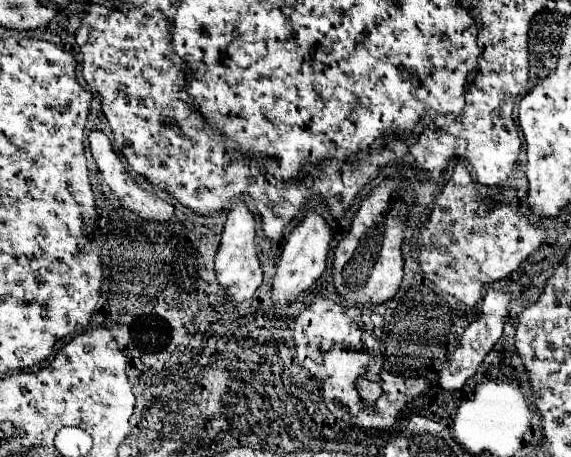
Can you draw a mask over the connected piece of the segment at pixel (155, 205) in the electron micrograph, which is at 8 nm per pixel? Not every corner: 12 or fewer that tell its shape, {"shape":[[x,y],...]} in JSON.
{"shape":[[93,129],[91,155],[121,203],[143,219],[165,221],[173,205],[143,189],[111,139]]}

